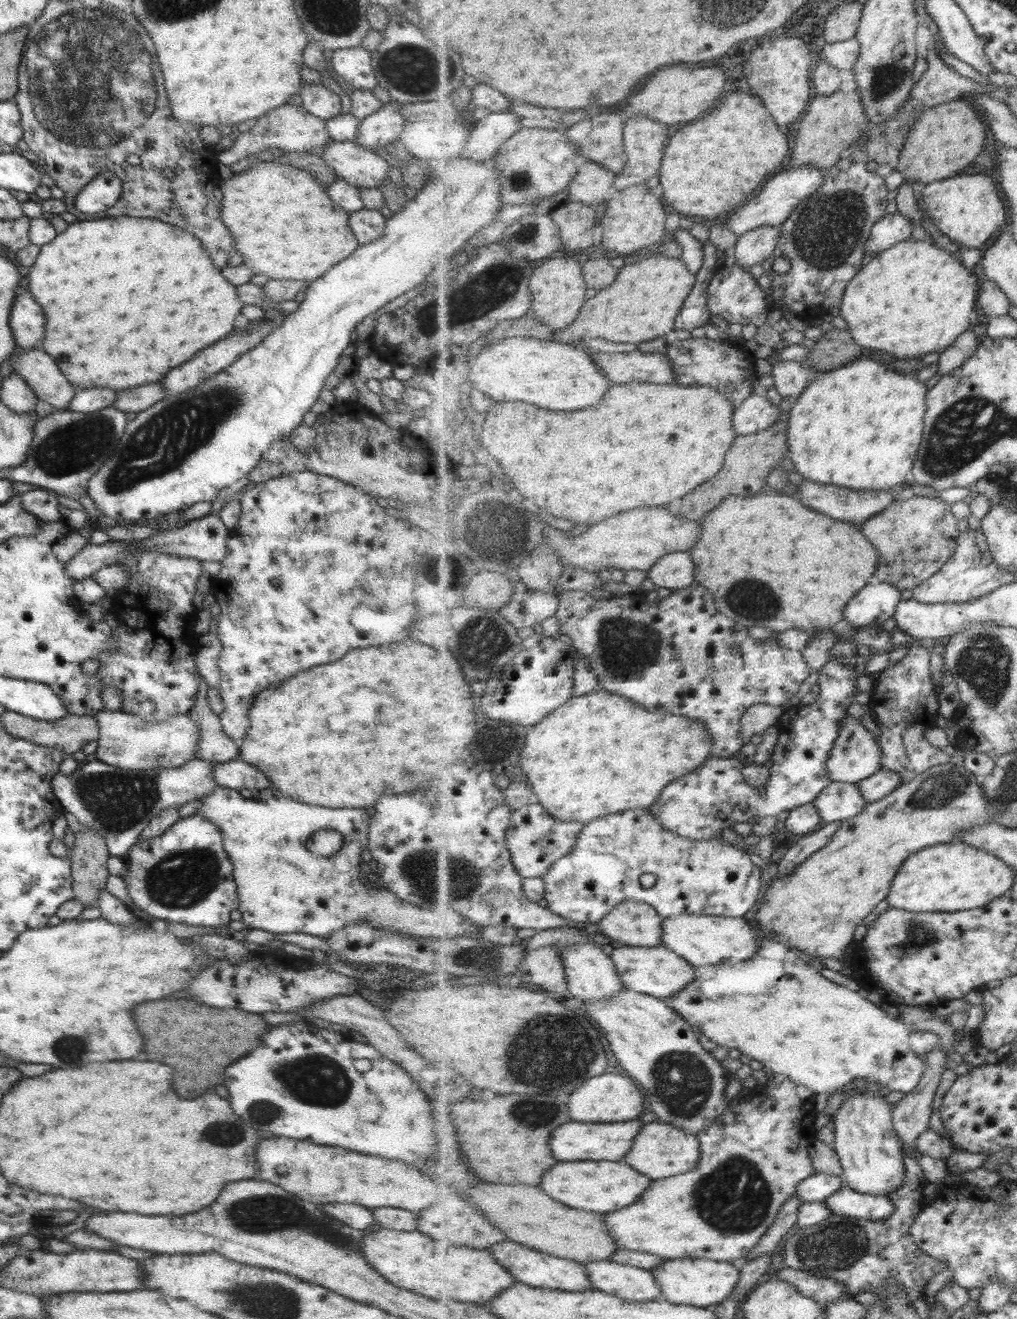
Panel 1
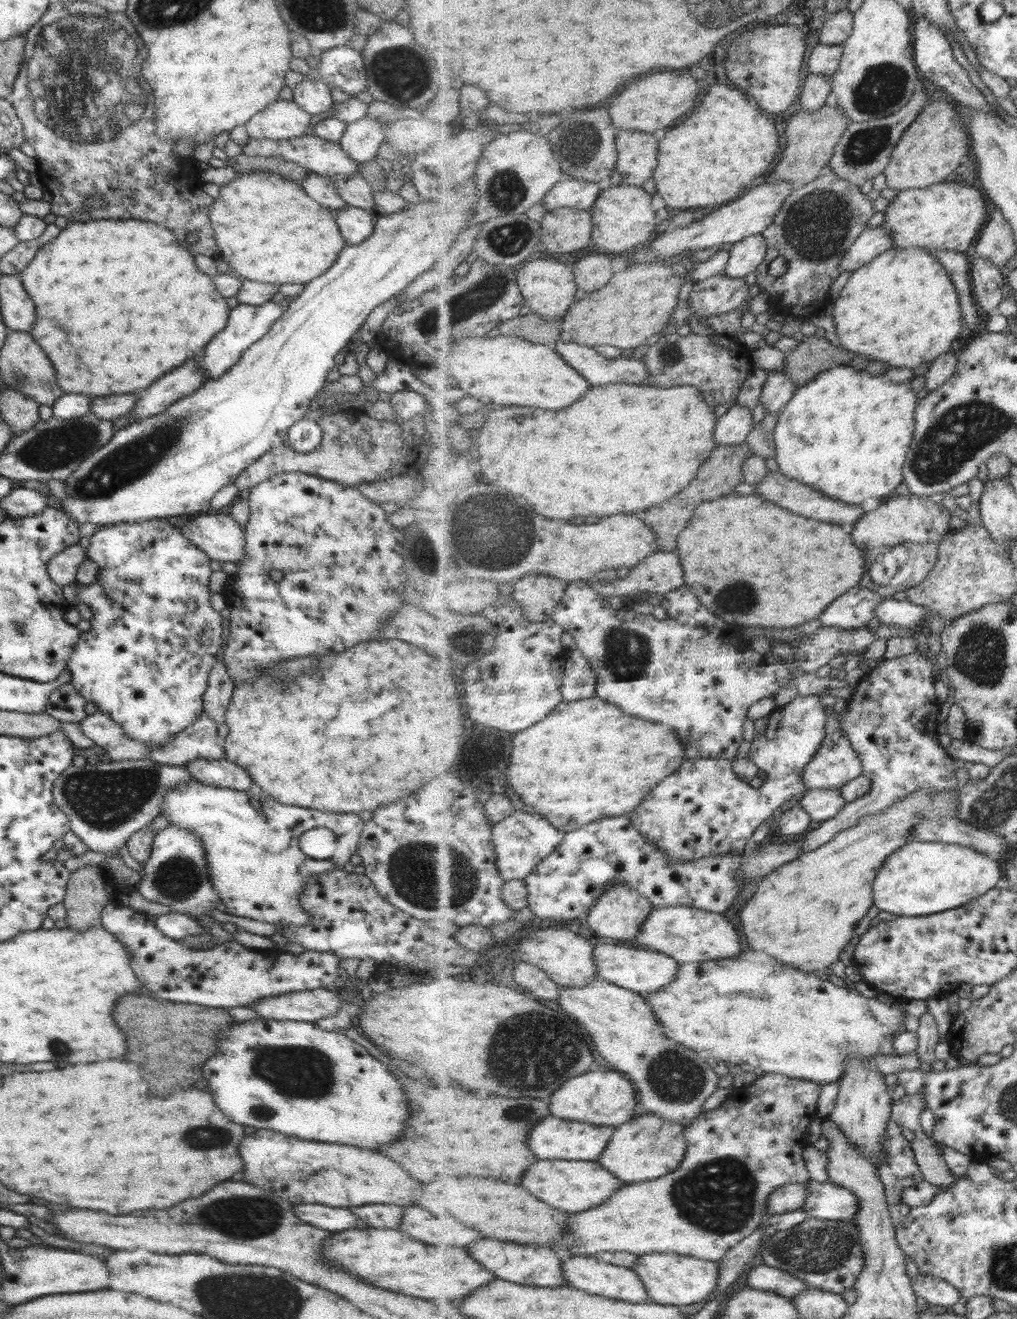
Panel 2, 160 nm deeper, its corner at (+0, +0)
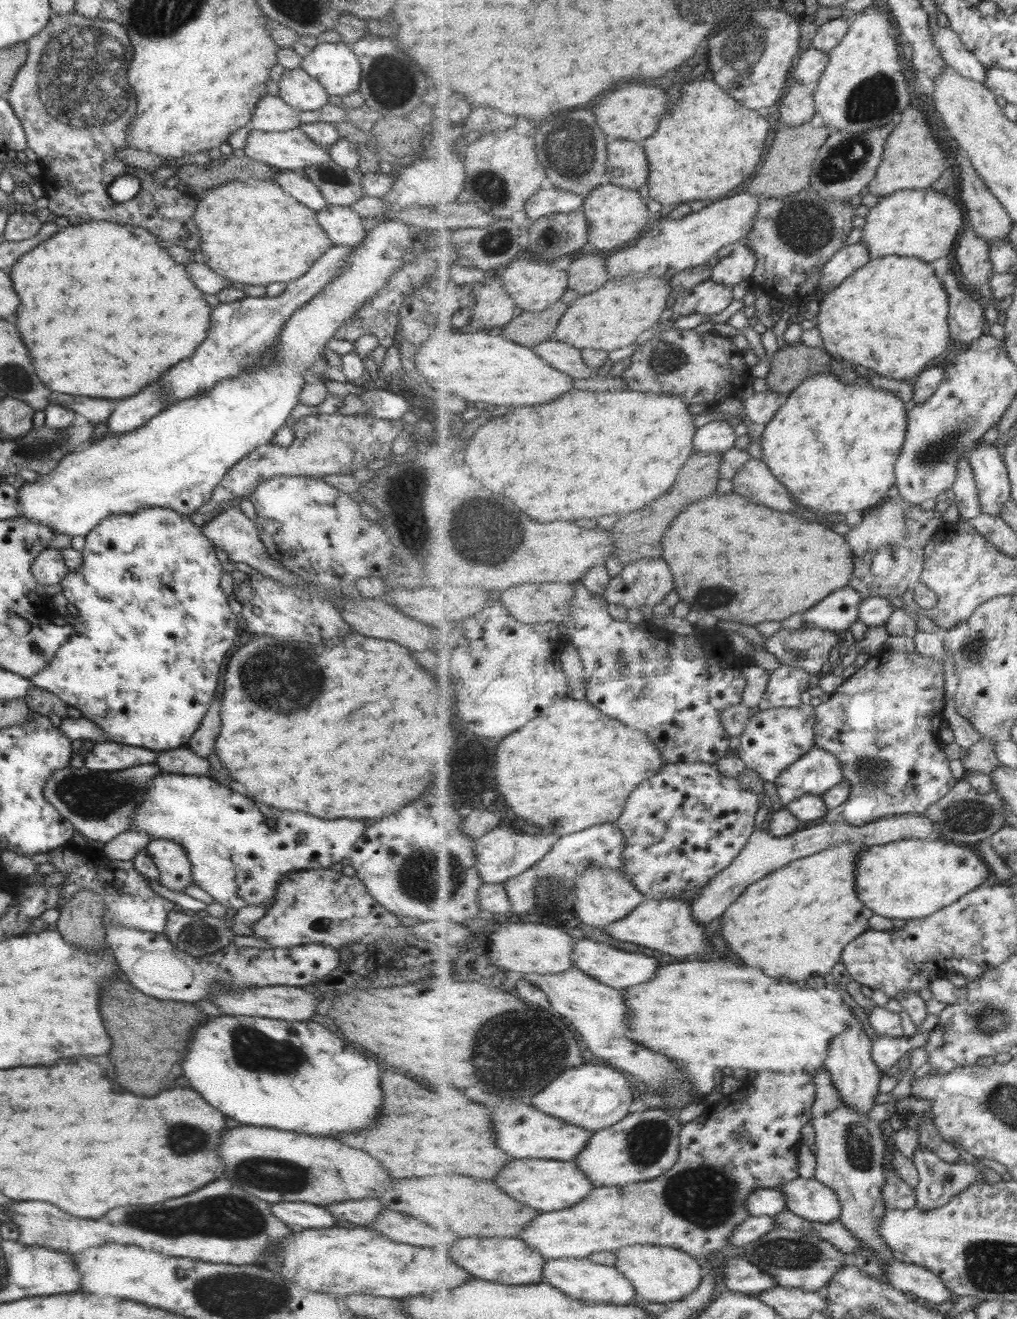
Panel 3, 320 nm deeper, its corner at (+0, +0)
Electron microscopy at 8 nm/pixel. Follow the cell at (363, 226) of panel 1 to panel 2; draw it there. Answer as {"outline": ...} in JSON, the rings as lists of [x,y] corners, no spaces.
{"outline":[[[349,205],[335,210],[334,217],[344,243],[349,246],[363,242],[371,234],[376,218],[370,211]]]}

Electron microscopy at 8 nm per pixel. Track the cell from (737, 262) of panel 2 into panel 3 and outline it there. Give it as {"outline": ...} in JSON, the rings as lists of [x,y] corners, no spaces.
{"outline":[[[742,241],[737,242],[730,255],[723,257],[713,267],[712,279],[727,286],[743,280],[751,282],[757,266],[757,255]]]}

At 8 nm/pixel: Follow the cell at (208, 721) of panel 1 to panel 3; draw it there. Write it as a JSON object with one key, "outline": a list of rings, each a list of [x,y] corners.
{"outline":[[[111,741],[95,743],[83,753],[84,766],[89,770],[113,771],[139,764],[154,763],[156,752]]]}

